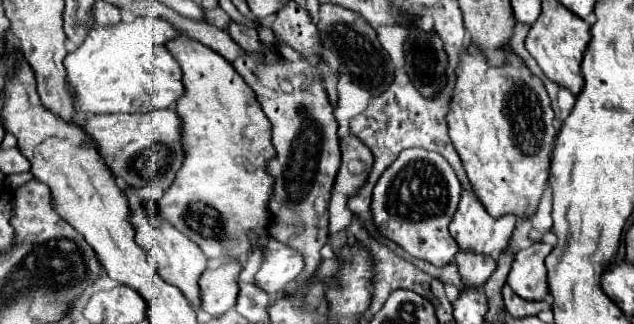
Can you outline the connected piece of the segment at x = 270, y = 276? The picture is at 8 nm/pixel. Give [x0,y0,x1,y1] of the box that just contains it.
[255,246,303,298]

